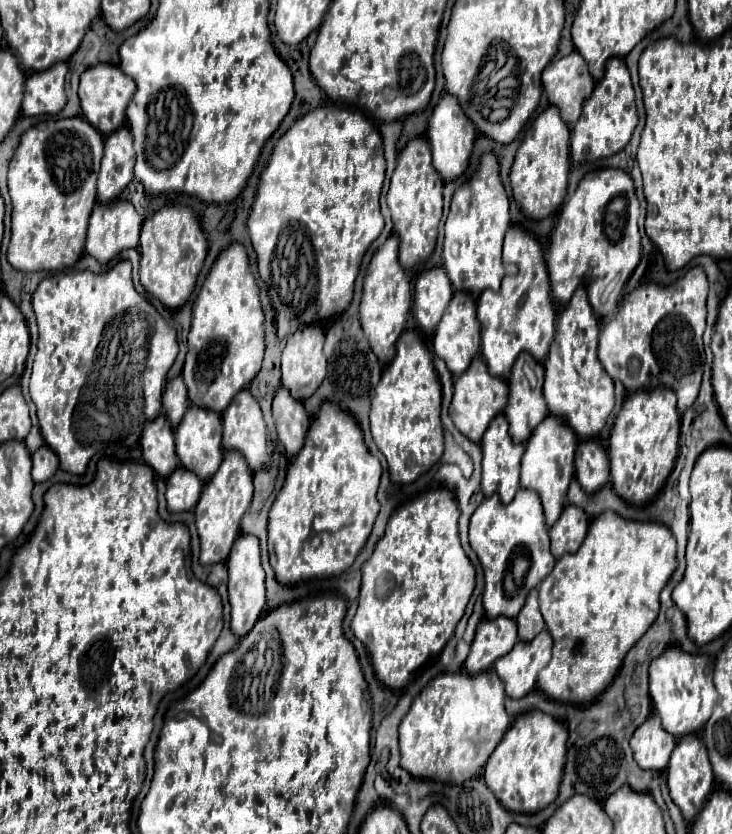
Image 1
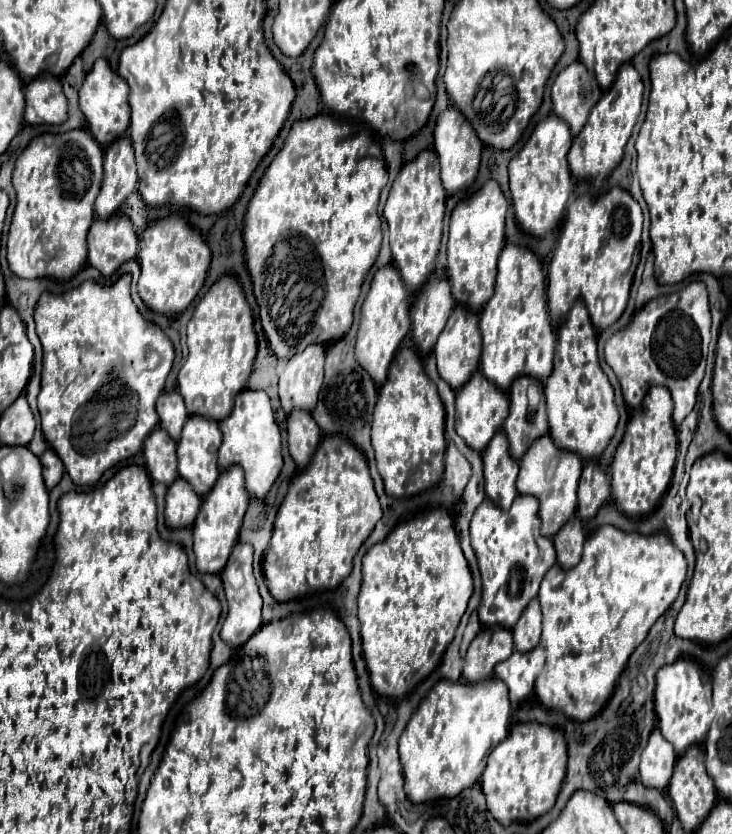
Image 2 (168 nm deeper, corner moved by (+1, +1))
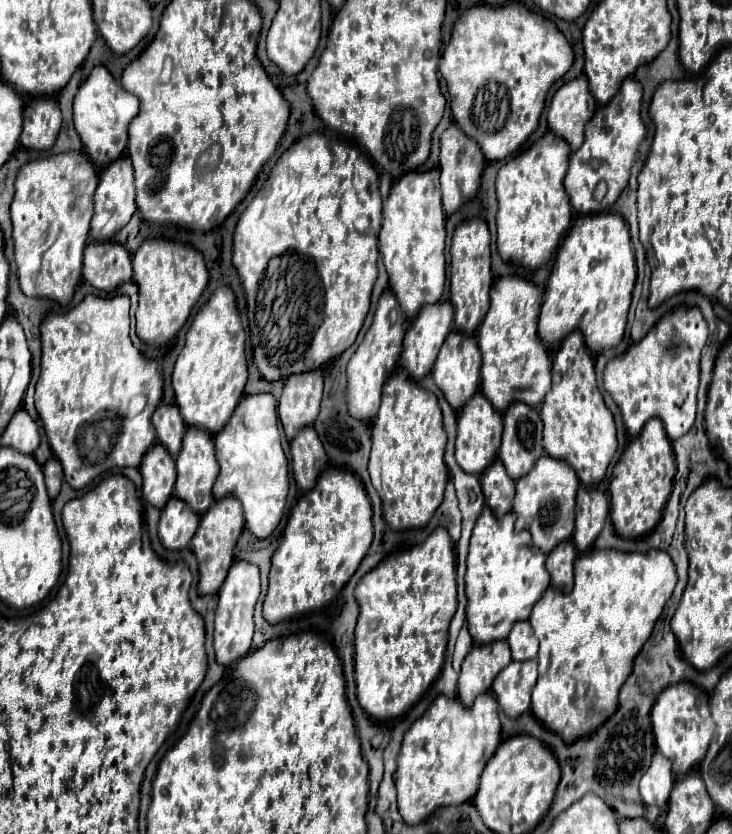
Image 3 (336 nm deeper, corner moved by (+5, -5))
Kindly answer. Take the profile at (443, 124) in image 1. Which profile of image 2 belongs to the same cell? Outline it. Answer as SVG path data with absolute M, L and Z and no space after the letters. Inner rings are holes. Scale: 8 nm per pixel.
M448 107L444 113L440 113L440 117L436 121L436 129L434 129L434 149L436 149L440 165L442 165L440 179L448 193L462 191L474 183L478 165L480 165L480 153L482 153L484 145L478 139L478 135L474 133L470 121L466 121L466 117L456 107Z

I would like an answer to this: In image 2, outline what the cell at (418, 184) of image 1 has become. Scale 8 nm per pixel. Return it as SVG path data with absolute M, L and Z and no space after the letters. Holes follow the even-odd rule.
M426 149L400 169L398 177L392 183L388 201L384 205L384 217L390 227L392 261L398 267L402 281L406 281L406 287L410 291L420 291L434 269L434 259L440 249L444 211L446 189L440 183L438 155Z

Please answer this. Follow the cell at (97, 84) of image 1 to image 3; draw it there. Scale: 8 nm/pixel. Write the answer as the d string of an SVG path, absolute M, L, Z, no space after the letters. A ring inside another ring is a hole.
M106 67L92 69L90 77L74 97L74 127L82 141L84 153L98 169L104 169L108 163L124 155L128 143L128 125L138 115L138 111L140 101L128 93Z

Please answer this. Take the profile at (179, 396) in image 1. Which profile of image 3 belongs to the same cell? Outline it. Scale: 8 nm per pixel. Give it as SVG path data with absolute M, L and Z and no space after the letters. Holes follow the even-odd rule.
M160 405L154 415L152 415L152 425L156 429L156 437L158 443L162 443L172 457L178 455L180 445L182 445L182 437L186 431L186 423L178 411L178 407L172 405Z

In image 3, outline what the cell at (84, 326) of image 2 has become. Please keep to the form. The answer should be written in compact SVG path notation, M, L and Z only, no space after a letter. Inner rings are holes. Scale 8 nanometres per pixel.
M88 295L82 303L78 303L66 315L48 313L46 319L40 325L42 373L40 373L40 379L38 379L38 385L36 385L34 401L36 401L36 409L38 409L38 413L42 417L42 423L44 423L44 429L46 429L46 435L48 435L48 443L50 443L54 455L58 457L58 461L62 463L62 467L64 467L64 479L66 479L66 483L72 489L80 489L80 487L88 485L96 475L100 475L100 473L104 473L104 471L108 471L112 467L140 467L142 455L156 441L156 433L154 433L154 427L152 427L150 419L152 419L152 413L156 411L156 407L160 405L160 399L162 399L162 373L160 373L160 367L158 367L156 361L144 359L140 355L140 351L132 345L130 331L128 331L128 307L130 307L130 299L126 295L116 295L112 299L102 299L102 297Z

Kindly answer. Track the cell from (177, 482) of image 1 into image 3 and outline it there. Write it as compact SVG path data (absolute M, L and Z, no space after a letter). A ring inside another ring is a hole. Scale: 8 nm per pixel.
M172 497L168 505L162 509L162 517L158 523L160 543L168 551L182 551L190 547L190 539L198 529L198 515L180 499Z

